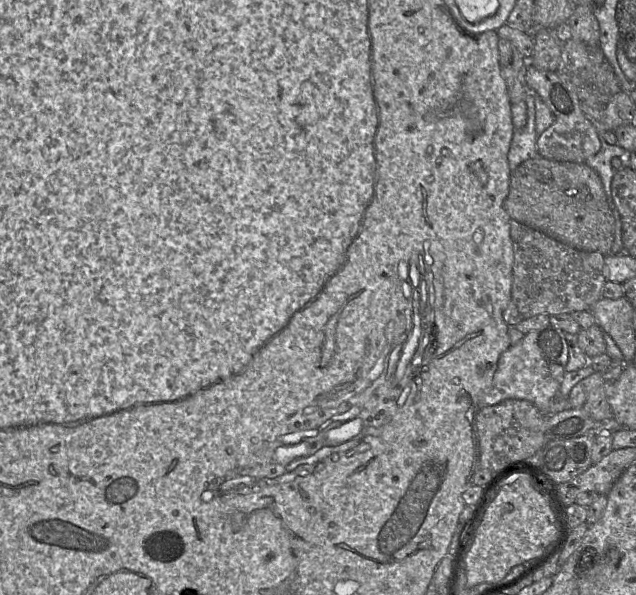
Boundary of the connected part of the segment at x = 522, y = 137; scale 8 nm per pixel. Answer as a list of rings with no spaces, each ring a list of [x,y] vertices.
[[[533,95],[527,96],[526,109],[527,121],[523,128],[514,129],[510,149],[508,151],[508,166],[511,171],[515,170],[522,162],[541,157],[536,148],[537,134],[535,131],[535,109]]]

